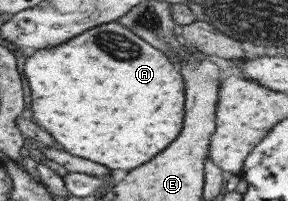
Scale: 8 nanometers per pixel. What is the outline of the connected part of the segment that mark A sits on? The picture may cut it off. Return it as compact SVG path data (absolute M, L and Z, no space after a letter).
M115 21L90 28L65 44L59 44L59 48L29 52L24 60L23 76L29 86L31 116L35 122L39 122L63 152L107 169L130 171L138 168L173 142L181 130L184 82L181 82L177 66L160 50L139 40Z

